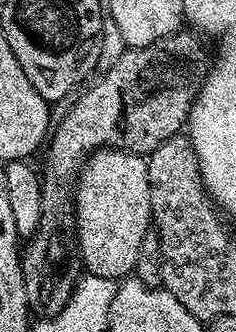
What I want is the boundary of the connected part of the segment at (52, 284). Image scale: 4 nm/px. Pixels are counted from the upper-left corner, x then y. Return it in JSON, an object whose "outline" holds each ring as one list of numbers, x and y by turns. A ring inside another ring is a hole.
{"outline":[[185,33,160,38,153,46,127,48,123,56,100,75,102,78,62,116,61,123,58,126,56,123,44,151,45,170,41,174,43,216,33,237,24,243,19,258,29,308,34,315,59,313,83,274,71,183,86,157,95,150,106,148,120,148,131,154,148,156,163,144,163,140,182,133,188,123,199,86,196,81,193,83,197,66,189,62,194,35]]}

